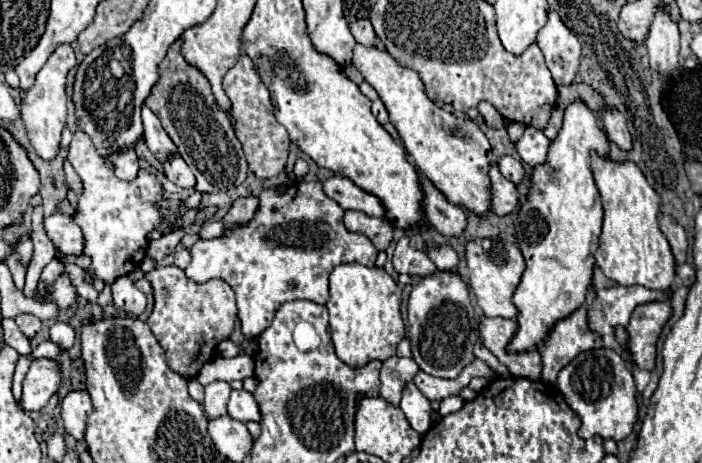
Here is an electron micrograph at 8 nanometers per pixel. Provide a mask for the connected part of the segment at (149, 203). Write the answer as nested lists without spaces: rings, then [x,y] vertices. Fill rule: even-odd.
[[[84,130],[74,132],[68,152],[84,186],[82,194],[78,194],[74,222],[84,234],[82,254],[92,258],[92,264],[86,268],[86,282],[92,284],[94,278],[100,278],[106,284],[112,284],[118,276],[126,276],[140,268],[148,248],[148,234],[168,216],[168,210],[158,206],[162,202],[162,186],[156,174],[148,168],[140,168],[132,182],[118,180]]]

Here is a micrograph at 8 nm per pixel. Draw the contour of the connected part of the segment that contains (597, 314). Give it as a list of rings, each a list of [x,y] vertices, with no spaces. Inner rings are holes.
[[[640,284],[636,286],[612,286],[606,290],[598,290],[594,294],[594,302],[590,308],[590,328],[604,334],[614,334],[614,326],[622,324],[626,326],[630,320],[630,314],[638,304],[656,302],[656,300],[668,300],[670,290],[650,290]]]

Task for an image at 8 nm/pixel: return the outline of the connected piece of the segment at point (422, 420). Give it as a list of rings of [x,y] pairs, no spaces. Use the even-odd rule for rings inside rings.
[[[414,382],[406,384],[404,392],[402,392],[402,402],[400,402],[400,410],[404,412],[408,424],[418,432],[424,434],[430,428],[430,400],[416,388]]]

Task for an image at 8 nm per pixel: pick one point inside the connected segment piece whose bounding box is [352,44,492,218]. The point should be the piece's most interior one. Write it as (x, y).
(454, 154)

